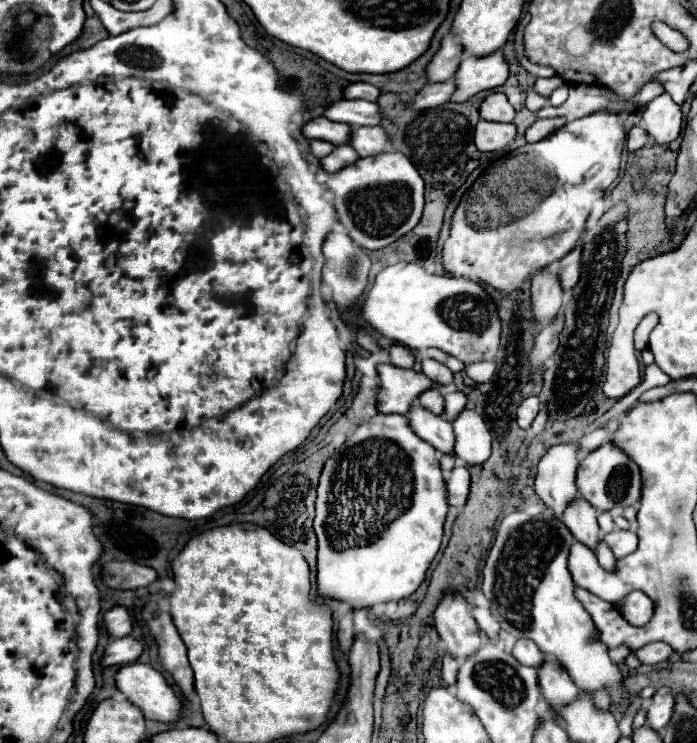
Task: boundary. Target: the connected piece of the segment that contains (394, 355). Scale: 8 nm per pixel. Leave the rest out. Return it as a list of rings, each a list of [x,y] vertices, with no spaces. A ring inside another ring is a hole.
[[[393,344],[389,348],[391,354],[391,364],[399,366],[399,368],[413,368],[413,354],[409,348],[401,346],[401,344]]]

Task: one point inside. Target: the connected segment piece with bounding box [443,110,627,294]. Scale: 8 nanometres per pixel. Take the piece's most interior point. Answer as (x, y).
(503, 231)

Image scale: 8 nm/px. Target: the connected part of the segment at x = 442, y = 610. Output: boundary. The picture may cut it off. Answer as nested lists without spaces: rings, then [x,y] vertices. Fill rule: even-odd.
[[[445,594],[435,610],[435,628],[445,644],[447,654],[453,658],[469,658],[481,648],[483,638],[477,622],[471,616],[469,604],[459,594]]]

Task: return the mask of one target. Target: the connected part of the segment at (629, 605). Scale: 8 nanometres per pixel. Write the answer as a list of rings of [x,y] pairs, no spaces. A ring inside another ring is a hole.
[[[635,590],[625,596],[625,606],[621,610],[623,618],[633,626],[645,626],[653,616],[653,602],[643,592]]]

